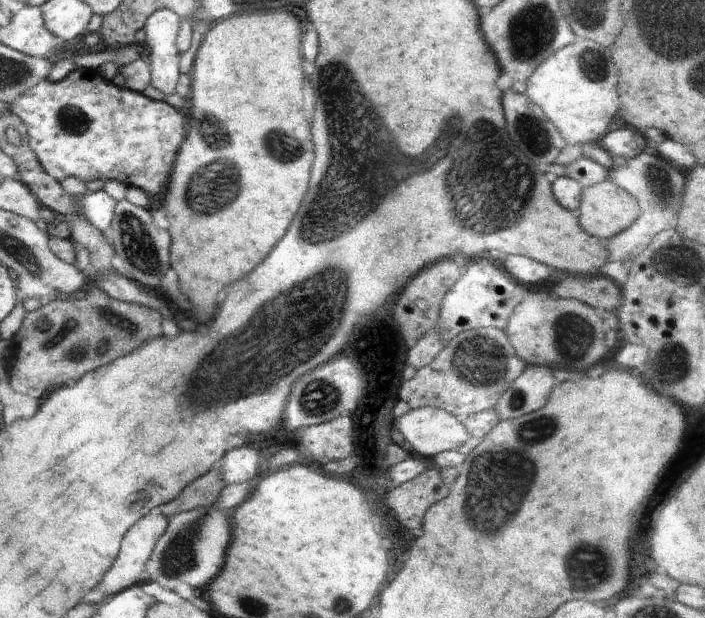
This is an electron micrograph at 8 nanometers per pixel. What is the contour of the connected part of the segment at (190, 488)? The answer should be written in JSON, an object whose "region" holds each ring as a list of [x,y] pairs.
{"region":[[[212,470],[212,472],[204,474],[202,478],[194,480],[192,484],[188,484],[176,500],[172,500],[168,504],[162,504],[160,510],[157,511],[169,518],[196,507],[214,505],[224,484],[225,482],[222,482],[222,478],[220,478],[220,472]]]}

